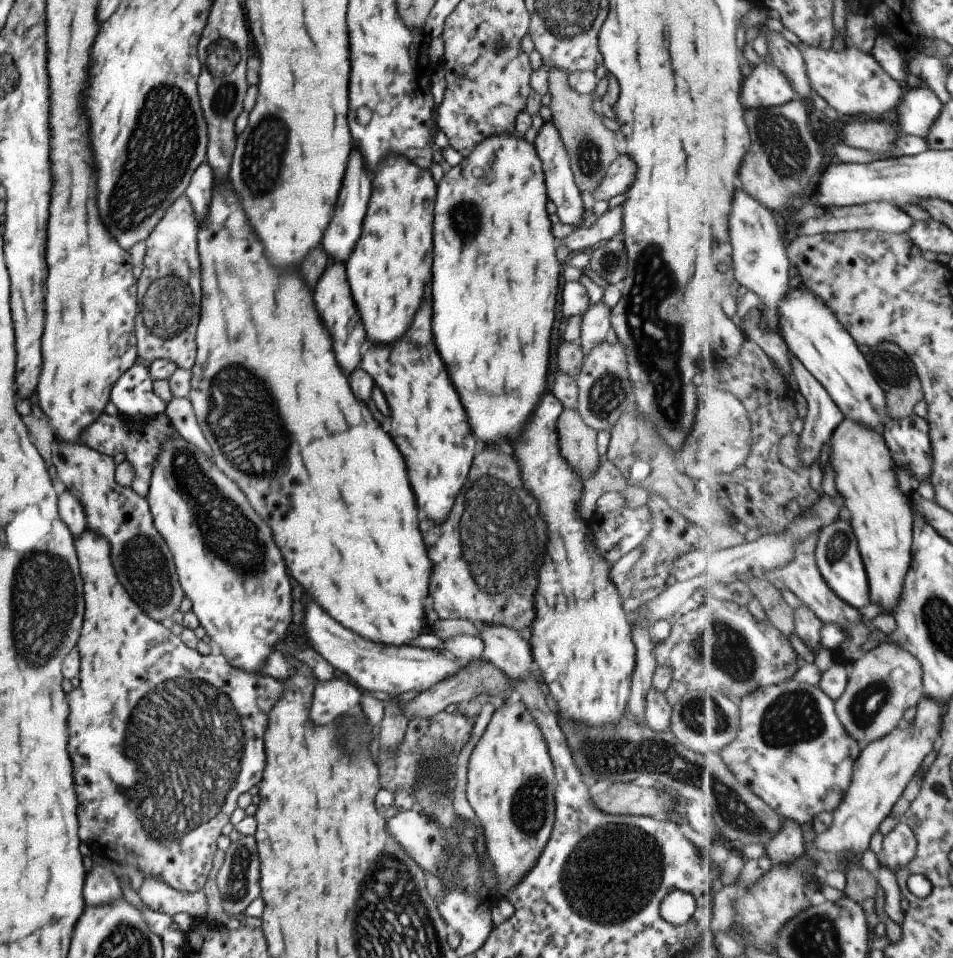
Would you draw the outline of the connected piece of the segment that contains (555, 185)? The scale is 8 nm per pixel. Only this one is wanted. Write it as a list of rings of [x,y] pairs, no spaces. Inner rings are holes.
[[[552,119],[544,123],[539,130],[536,140],[534,140],[534,150],[536,150],[536,154],[540,158],[540,164],[542,164],[542,170],[544,170],[544,182],[548,199],[556,205],[556,212],[561,223],[579,229],[582,227],[582,222],[584,222],[583,214],[586,212],[586,208],[584,208],[582,202],[581,191],[576,187],[573,178],[568,152],[566,152],[564,144],[558,136],[558,128],[556,128],[556,124],[552,122]]]

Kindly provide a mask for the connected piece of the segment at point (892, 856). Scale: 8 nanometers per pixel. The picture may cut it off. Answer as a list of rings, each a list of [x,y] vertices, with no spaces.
[[[903,819],[892,834],[885,836],[884,860],[881,863],[892,868],[893,872],[900,872],[916,858],[918,844],[914,828]]]

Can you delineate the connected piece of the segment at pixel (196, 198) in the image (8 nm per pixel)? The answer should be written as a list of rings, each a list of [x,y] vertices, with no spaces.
[[[205,161],[203,164],[200,164],[199,168],[196,168],[196,172],[194,172],[185,194],[188,200],[190,200],[192,208],[194,208],[198,226],[202,224],[202,220],[208,214],[208,208],[212,202],[213,189],[214,174],[212,174],[210,164]]]

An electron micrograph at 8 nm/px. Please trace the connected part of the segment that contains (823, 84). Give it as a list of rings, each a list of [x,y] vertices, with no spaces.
[[[808,42],[798,46],[804,54],[813,90],[830,106],[846,116],[884,116],[894,111],[902,101],[908,87],[895,80],[873,56],[856,46],[849,45],[842,52],[816,48]]]

